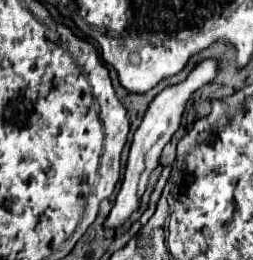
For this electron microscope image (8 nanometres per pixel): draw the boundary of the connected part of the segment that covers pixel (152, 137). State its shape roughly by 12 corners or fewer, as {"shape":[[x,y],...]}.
{"shape":[[204,59],[162,89],[134,133],[122,187],[104,229],[138,211],[164,145],[182,125],[188,99],[214,81]]}

